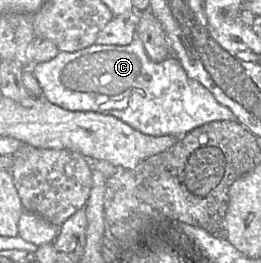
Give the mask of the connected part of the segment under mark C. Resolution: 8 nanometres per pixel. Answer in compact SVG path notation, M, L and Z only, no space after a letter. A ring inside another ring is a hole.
M138 37L127 45L94 43L75 52L59 51L53 59L30 68L47 101L70 111L93 111L115 116L147 135L182 137L209 122L236 120L229 108L221 105L207 88L187 75L175 56L170 55L162 62L152 61Z

